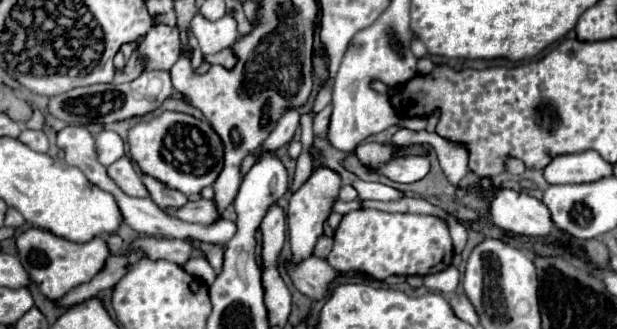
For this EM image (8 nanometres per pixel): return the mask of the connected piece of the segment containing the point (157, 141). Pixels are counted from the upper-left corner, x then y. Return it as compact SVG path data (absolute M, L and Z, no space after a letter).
M162 112L148 122L134 124L128 132L128 144L130 144L130 154L142 172L154 176L156 180L184 194L198 194L204 186L212 186L212 182L218 178L224 166L224 158L222 158L224 148L220 138L216 138L216 132L212 130L212 126L208 126L208 122L204 120L196 120L194 116L180 114L180 112Z

